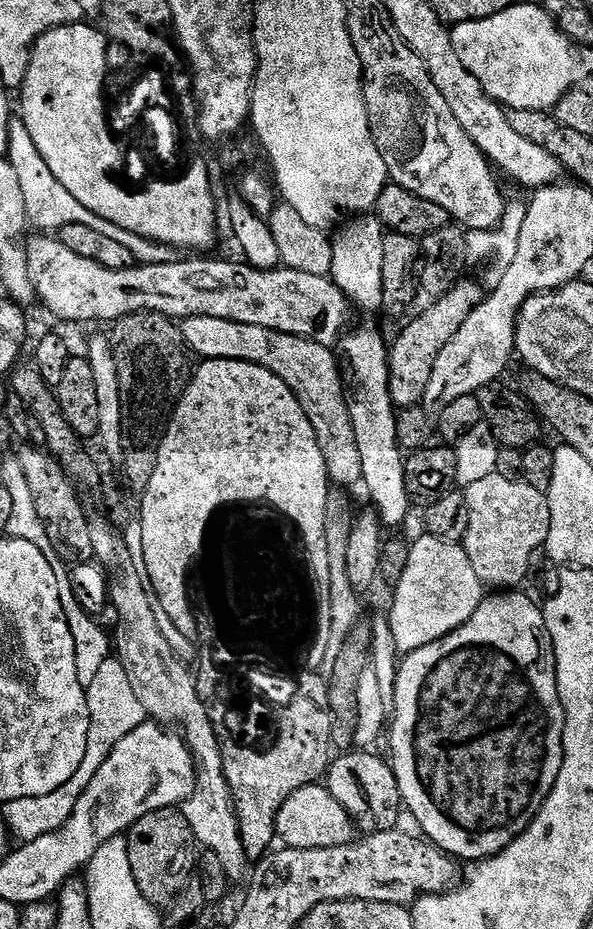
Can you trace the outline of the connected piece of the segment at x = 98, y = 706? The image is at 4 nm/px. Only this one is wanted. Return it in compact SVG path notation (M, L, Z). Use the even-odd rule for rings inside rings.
M110 656L100 666L92 683L85 687L87 694L87 713L90 714L90 729L87 731L86 758L82 758L82 766L74 770L74 778L63 784L54 794L46 794L42 798L18 798L7 801L3 805L3 820L8 824L8 831L17 841L23 842L42 838L42 834L50 834L58 830L72 817L74 806L86 790L90 778L102 766L109 754L113 752L114 746L126 736L131 730L137 729L140 724L145 723L146 717L141 703L134 696L134 690L127 681L126 672L122 670L120 661Z

